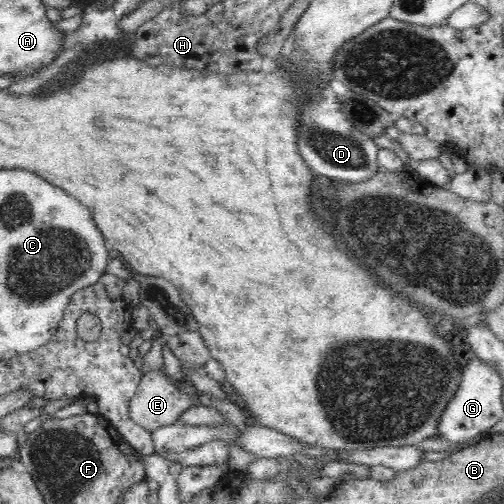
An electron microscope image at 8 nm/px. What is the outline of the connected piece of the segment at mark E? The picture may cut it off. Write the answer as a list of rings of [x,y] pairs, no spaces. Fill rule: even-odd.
[[[148,372],[130,400],[128,417],[152,433],[157,428],[180,422],[186,410],[198,404],[198,398],[186,396],[166,373]]]

